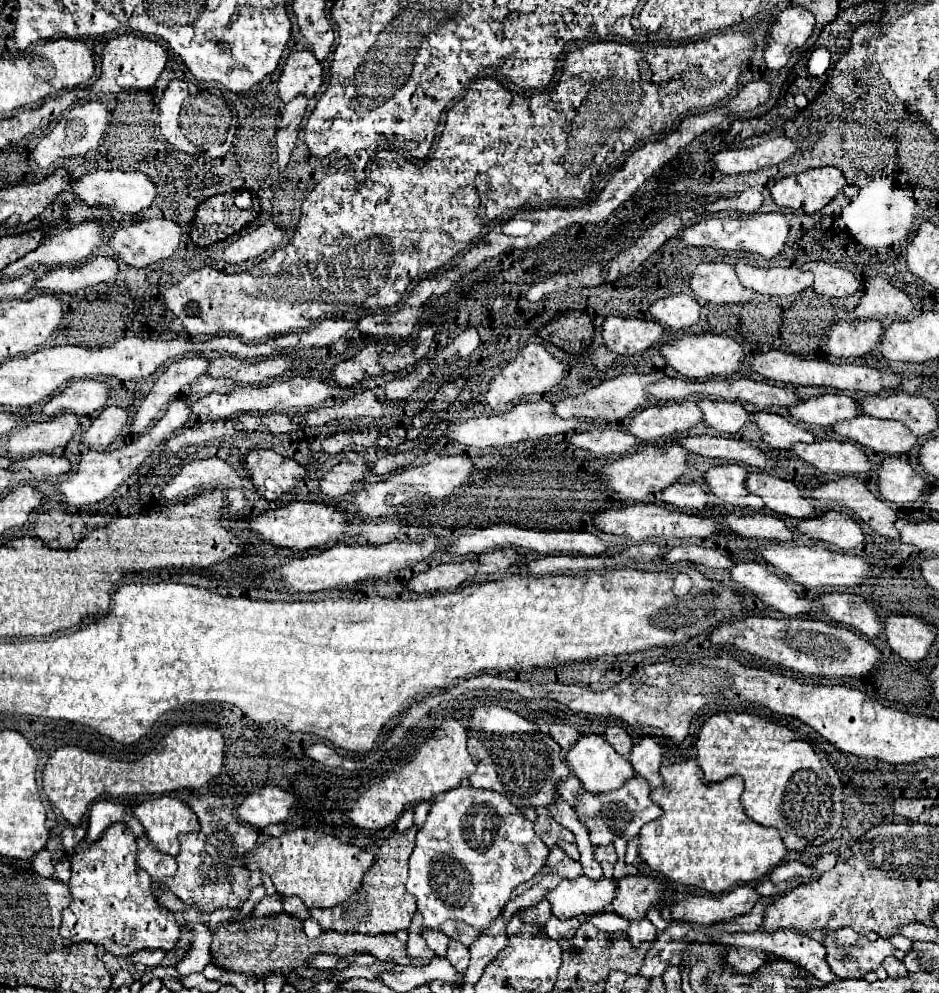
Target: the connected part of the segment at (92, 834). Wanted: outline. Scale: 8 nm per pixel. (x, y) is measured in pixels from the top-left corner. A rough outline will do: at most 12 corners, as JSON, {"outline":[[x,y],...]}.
{"outline":[[103,799],[91,807],[83,843],[93,845],[113,823],[143,837],[143,825],[129,807]]}

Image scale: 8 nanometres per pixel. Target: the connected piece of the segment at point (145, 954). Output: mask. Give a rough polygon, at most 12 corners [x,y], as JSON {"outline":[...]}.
{"outline":[[139,951],[129,956],[131,963],[157,967],[165,951]]}

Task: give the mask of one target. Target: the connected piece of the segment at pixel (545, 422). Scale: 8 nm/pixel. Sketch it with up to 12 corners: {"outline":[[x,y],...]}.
{"outline":[[549,401],[449,425],[471,447],[507,447],[569,433],[583,417],[561,419]]}

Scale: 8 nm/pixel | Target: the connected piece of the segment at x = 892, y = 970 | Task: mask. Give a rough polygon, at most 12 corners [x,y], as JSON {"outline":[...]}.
{"outline":[[889,955],[883,961],[889,977],[907,975],[907,969],[901,959]]}

